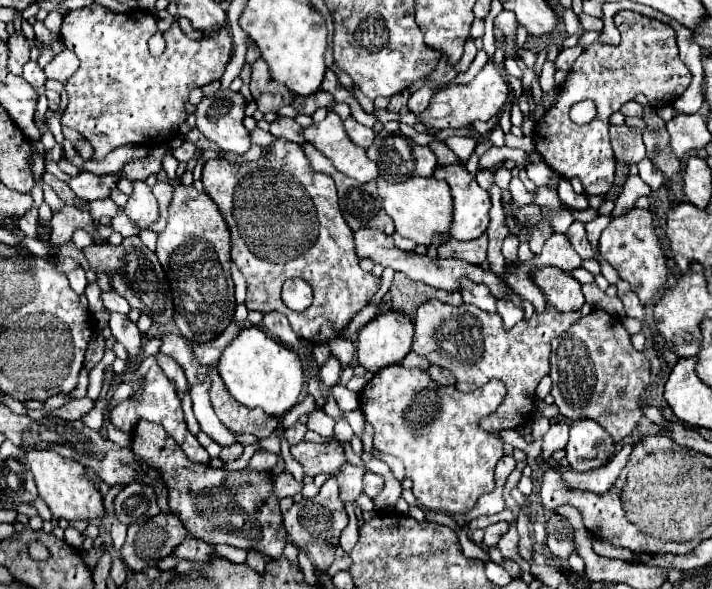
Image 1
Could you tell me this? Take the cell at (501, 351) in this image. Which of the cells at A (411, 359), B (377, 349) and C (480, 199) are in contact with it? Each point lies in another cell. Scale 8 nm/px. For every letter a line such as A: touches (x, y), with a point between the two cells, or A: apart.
A: touches (423, 356)
B: touches (413, 333)
C: apart

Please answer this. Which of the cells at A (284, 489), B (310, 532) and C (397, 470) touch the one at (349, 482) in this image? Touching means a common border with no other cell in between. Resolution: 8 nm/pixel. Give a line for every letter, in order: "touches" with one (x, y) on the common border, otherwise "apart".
A: apart
B: touches (338, 490)
C: apart

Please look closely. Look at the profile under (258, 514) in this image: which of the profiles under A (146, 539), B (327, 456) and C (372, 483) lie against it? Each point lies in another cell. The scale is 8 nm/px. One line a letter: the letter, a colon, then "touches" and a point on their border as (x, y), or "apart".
A: touches (180, 519)
B: apart
C: apart

